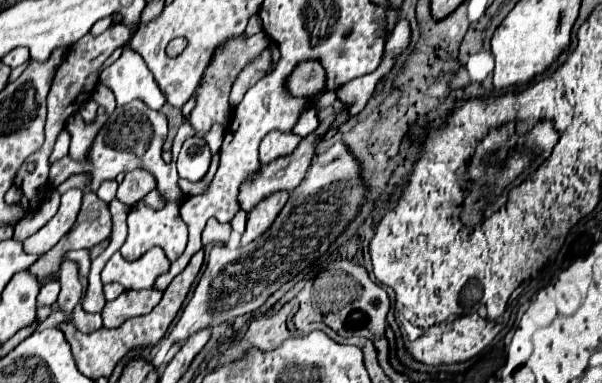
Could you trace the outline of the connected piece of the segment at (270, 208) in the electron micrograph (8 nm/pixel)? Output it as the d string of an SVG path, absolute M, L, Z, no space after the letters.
M273 192L273 196L267 196L265 200L261 200L261 204L257 204L257 208L251 208L247 212L247 228L243 232L241 246L253 242L259 234L263 234L271 226L275 216L285 206L287 198L289 198L287 192Z

